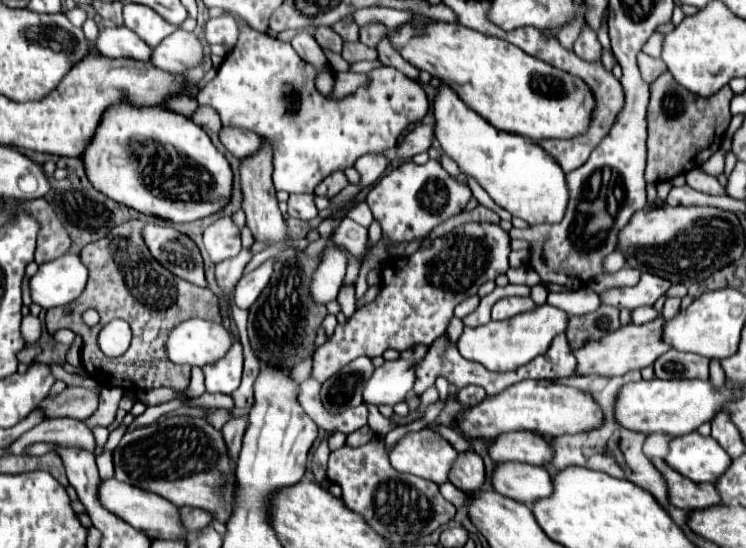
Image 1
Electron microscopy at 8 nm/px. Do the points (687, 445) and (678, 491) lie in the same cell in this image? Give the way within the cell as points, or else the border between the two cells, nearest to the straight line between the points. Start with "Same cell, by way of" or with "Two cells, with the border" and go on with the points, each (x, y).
Two cells, with the border (664, 460), (677, 473), (682, 473), (683, 477), (688, 477), (691, 481), (695, 481), (695, 483), (716, 484)

